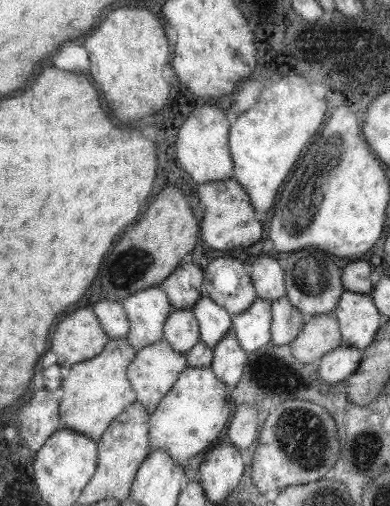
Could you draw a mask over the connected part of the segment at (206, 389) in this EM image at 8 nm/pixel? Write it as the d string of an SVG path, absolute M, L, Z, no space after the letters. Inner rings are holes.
M209 367L187 368L176 379L176 384L148 417L148 446L151 450L164 450L178 466L186 464L198 452L210 448L216 434L228 422L228 386L220 382Z

